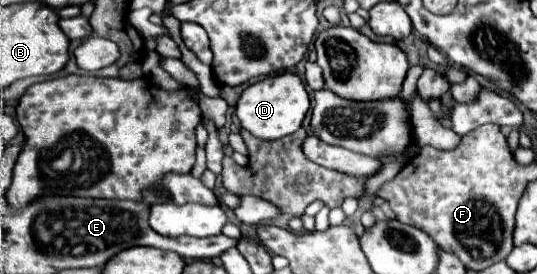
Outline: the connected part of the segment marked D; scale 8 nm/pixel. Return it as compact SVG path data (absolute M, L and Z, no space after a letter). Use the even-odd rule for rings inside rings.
M282 72L266 76L254 84L250 84L238 104L236 104L236 116L240 124L256 138L260 140L278 140L292 132L296 132L302 126L302 120L310 108L310 98L304 88L304 82L298 74Z

